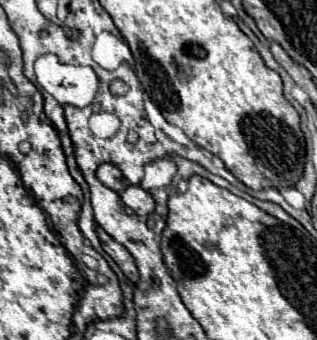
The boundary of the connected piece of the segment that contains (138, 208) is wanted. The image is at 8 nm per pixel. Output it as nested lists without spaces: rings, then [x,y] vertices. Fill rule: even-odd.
[[[126,187],[126,191],[122,193],[122,201],[136,215],[148,215],[154,211],[154,199],[140,187]]]

